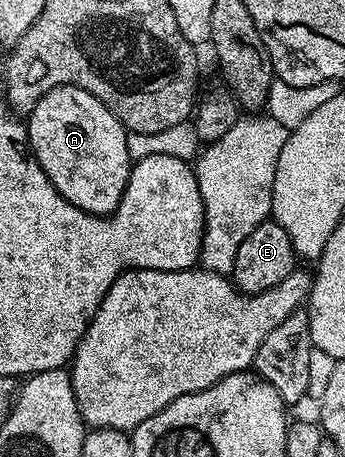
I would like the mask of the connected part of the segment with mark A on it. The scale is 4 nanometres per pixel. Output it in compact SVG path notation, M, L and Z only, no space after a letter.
M79 87L52 89L28 114L26 132L30 138L30 150L38 164L44 169L48 181L72 205L84 209L89 215L113 215L124 197L132 166L126 142L127 130L112 112L92 93Z

